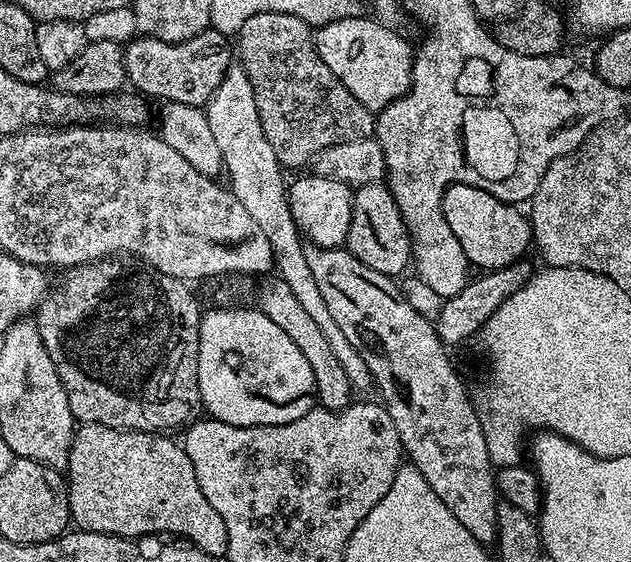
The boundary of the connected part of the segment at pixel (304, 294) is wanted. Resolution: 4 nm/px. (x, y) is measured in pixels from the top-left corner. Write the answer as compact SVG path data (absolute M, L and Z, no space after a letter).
M232 63L227 74L207 100L205 112L209 119L209 127L217 147L221 147L221 159L225 177L228 177L231 194L257 219L261 231L265 231L265 239L269 239L273 251L273 269L285 283L289 283L289 291L299 300L301 307L321 327L325 339L329 339L329 347L333 347L345 375L349 375L352 390L372 388L373 378L365 359L345 339L341 327L333 319L329 307L325 307L325 299L317 287L317 279L313 279L313 270L309 267L309 259L305 259L304 238L295 225L291 208L287 205L288 186L283 185L284 166L279 164L279 156L273 151L269 139L265 139L265 127L261 127L261 115L257 115L257 99L253 99L253 83L249 83L249 75L245 75L242 65Z

